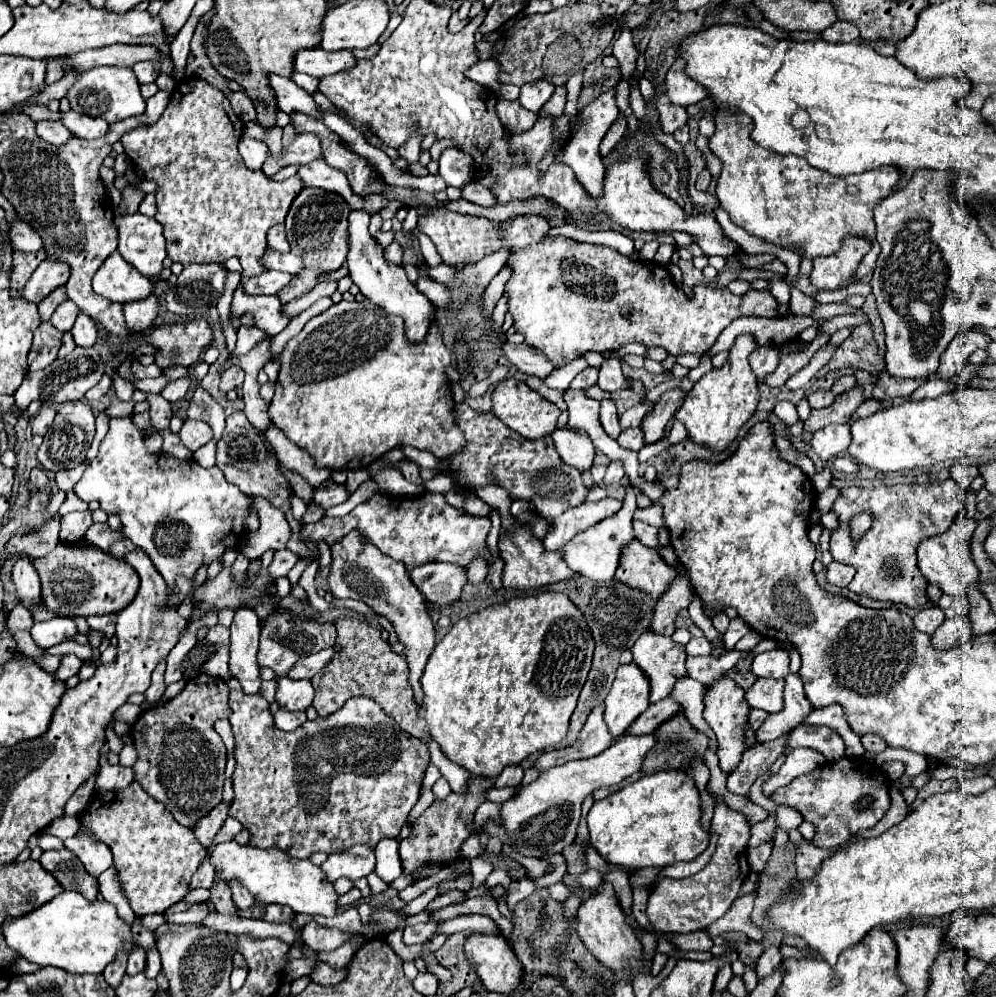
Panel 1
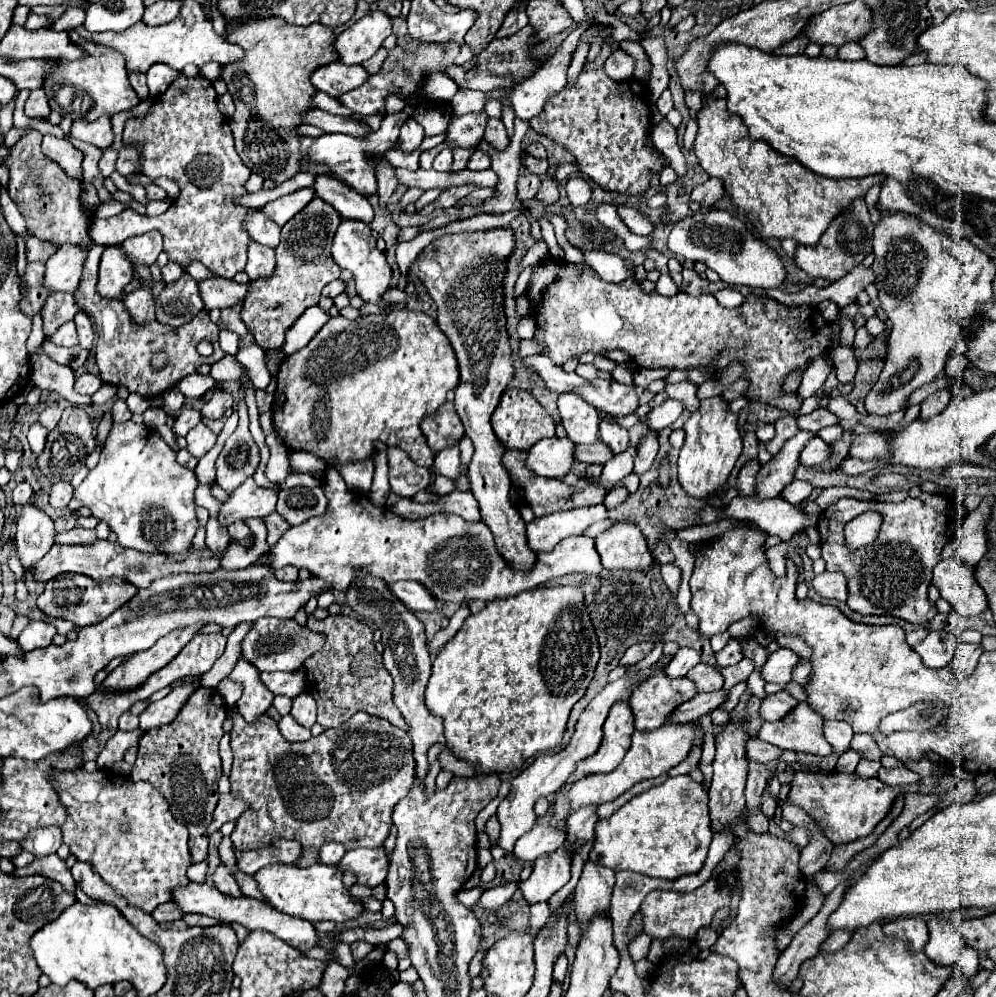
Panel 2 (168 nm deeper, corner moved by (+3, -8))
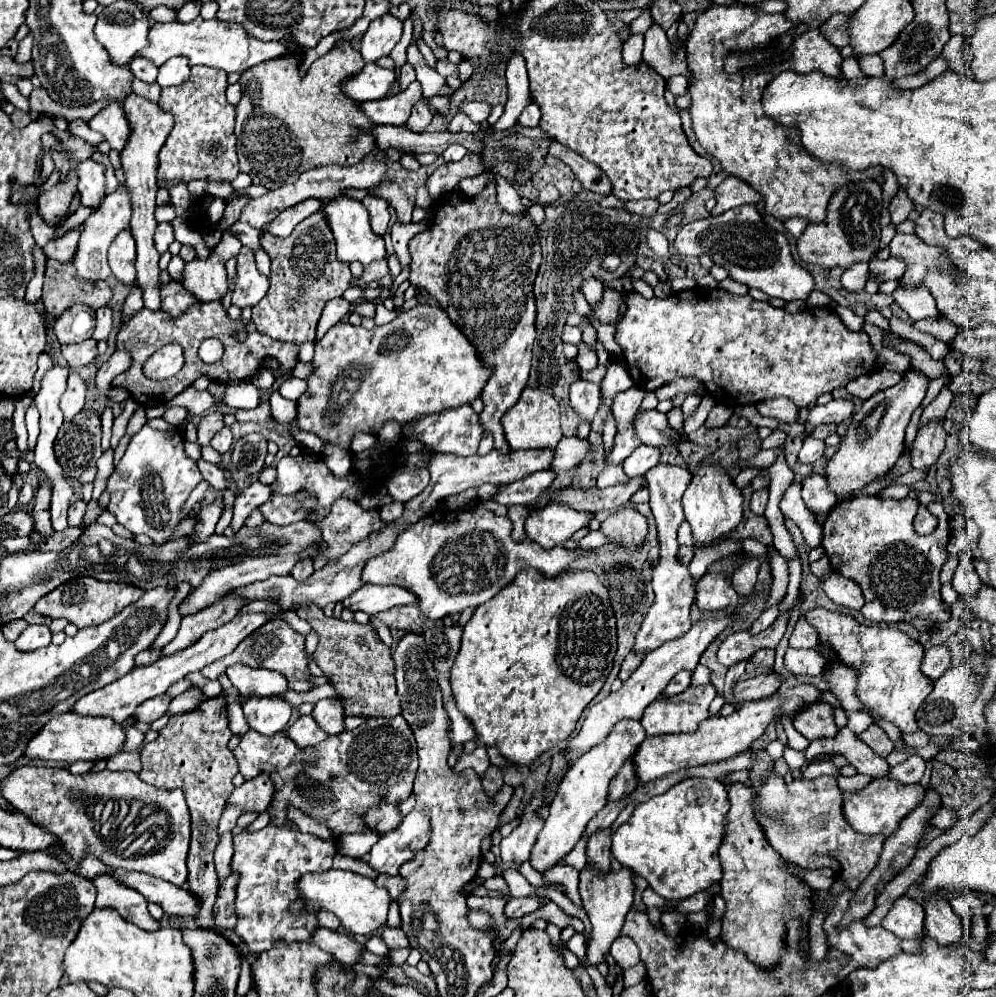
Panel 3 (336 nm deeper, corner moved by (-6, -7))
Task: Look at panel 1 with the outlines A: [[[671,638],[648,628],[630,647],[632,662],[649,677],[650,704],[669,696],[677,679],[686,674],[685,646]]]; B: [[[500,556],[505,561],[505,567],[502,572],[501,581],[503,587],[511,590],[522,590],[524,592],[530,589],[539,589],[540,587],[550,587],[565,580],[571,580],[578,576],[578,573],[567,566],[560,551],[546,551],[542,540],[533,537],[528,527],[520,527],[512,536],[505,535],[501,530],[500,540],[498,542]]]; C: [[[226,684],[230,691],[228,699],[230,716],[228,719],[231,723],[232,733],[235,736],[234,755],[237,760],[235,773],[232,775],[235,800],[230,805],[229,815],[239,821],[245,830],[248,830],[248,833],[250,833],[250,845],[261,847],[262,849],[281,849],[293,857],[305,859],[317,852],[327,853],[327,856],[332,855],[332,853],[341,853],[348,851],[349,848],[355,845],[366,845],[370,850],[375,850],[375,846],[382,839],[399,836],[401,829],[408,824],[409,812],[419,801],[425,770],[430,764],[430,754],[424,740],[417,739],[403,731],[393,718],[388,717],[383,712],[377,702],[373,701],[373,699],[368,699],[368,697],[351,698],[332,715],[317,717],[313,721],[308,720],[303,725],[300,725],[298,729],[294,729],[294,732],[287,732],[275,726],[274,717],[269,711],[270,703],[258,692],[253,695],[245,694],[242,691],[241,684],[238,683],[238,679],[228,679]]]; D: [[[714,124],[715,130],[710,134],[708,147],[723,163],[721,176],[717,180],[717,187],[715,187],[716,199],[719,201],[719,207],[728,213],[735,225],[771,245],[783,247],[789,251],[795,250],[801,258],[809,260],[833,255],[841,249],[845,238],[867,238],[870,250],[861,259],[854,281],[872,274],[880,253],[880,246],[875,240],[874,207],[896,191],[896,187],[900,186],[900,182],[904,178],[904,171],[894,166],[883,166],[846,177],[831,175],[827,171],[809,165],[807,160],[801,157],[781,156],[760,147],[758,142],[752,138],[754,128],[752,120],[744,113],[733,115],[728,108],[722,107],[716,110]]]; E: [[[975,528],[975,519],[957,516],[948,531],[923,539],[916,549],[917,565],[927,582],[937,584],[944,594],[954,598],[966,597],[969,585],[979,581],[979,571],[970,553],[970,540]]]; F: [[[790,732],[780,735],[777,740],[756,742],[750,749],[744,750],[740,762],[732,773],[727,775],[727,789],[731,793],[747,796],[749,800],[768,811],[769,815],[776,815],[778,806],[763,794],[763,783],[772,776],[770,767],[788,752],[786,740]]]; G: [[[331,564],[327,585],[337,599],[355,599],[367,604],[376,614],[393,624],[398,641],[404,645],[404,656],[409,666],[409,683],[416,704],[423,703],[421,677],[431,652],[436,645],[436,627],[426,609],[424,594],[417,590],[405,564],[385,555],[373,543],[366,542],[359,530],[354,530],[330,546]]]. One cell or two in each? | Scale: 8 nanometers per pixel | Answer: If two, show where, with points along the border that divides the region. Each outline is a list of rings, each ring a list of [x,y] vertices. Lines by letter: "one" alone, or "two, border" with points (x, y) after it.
A: one
B: one
C: one
D: one
E: one
F: two, border (769, 771), (767, 770), (752, 783), (748, 789), (747, 796)
G: one

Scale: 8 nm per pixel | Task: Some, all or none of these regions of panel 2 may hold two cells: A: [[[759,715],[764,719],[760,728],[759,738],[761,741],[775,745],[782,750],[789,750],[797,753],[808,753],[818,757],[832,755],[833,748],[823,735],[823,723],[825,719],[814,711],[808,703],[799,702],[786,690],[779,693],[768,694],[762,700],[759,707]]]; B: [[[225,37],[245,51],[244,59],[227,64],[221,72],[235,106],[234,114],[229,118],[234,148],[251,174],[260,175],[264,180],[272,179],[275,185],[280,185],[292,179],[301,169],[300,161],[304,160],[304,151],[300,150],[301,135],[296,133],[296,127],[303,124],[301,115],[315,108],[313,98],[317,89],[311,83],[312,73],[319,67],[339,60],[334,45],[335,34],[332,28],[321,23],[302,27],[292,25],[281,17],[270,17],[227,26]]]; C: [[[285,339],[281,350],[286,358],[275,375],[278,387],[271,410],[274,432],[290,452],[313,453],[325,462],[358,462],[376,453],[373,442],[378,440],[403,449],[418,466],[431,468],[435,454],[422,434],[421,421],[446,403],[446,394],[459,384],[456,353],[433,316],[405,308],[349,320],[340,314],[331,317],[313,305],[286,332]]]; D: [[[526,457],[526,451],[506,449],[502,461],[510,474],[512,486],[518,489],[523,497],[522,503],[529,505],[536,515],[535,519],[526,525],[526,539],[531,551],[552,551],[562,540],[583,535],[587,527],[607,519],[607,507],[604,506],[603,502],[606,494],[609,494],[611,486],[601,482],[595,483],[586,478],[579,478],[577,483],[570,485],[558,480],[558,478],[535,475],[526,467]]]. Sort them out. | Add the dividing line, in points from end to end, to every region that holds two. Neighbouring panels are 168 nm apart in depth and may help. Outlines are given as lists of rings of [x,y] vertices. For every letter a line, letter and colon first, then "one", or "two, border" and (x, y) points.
A: two, border (798, 701), (782, 718), (776, 721), (765, 722)
B: one
C: two, border (331, 318), (303, 347), (286, 356)
D: two, border (602, 504), (575, 506), (535, 517)

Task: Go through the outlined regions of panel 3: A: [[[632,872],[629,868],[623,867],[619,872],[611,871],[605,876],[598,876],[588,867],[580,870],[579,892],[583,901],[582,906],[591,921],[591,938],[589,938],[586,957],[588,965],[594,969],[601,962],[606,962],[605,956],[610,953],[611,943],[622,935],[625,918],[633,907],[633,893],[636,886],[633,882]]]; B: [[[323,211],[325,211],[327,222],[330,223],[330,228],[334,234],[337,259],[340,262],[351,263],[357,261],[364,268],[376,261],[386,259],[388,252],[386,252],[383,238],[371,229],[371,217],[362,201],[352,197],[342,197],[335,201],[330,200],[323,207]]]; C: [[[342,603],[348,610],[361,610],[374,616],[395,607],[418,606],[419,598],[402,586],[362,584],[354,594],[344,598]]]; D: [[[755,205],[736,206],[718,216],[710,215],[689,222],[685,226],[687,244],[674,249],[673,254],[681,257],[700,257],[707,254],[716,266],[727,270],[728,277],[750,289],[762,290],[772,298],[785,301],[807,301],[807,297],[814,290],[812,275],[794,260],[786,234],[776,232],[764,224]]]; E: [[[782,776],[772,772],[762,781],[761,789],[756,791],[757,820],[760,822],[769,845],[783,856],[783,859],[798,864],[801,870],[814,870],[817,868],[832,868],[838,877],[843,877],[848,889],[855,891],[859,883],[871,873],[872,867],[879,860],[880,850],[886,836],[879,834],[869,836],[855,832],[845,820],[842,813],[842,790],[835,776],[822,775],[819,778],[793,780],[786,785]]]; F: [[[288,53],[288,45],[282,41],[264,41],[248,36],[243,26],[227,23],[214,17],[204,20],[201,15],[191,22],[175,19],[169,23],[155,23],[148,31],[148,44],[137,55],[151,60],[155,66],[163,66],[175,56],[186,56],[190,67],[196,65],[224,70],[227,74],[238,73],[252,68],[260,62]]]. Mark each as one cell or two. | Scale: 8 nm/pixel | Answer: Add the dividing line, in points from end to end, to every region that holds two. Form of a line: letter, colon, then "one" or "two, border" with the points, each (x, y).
A: one
B: one
C: one
D: one
E: one
F: one

